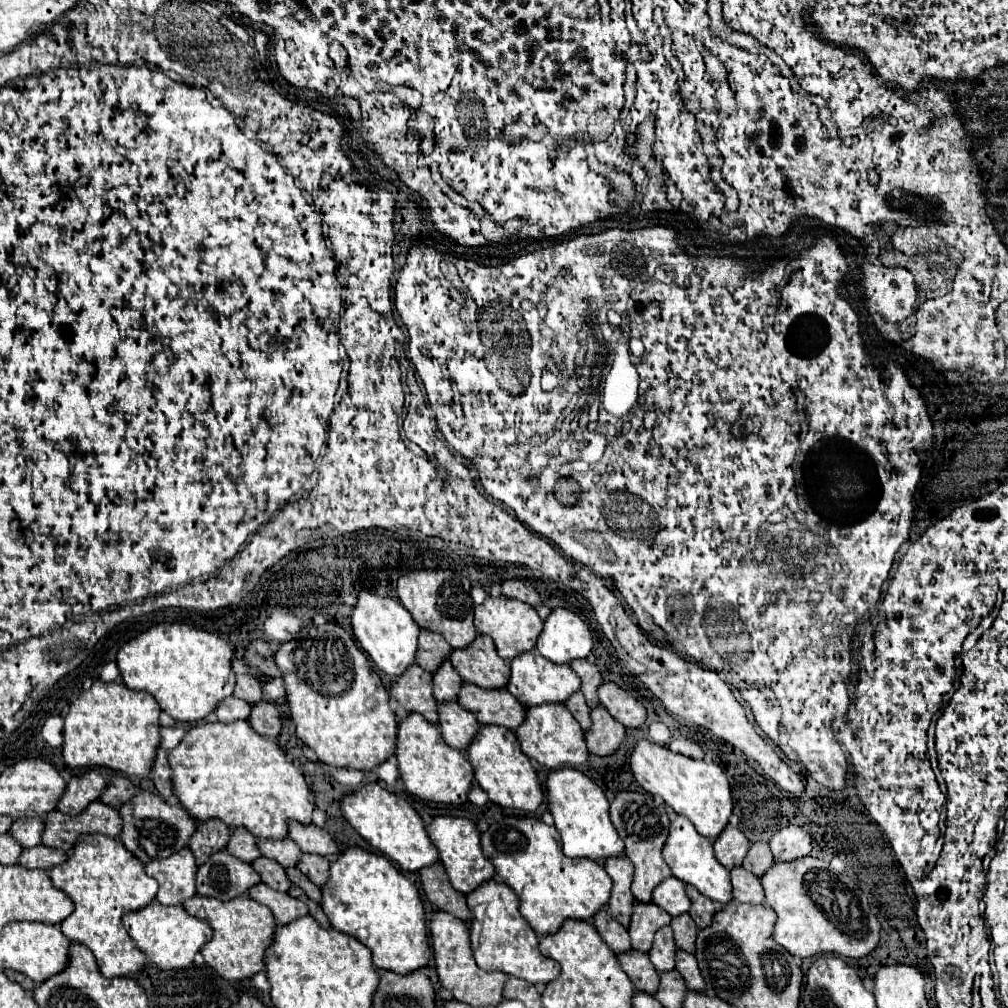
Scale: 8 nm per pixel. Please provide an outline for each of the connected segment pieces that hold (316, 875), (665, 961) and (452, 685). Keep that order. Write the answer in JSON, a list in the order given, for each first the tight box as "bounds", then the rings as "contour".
[{"bounds":[299,855,331,887],"contour":[[[303,855],[303,859],[299,861],[299,869],[317,885],[317,887],[323,887],[327,883],[327,877],[329,877],[329,865],[331,861],[327,857],[321,857],[321,855]]]},{"bounds":[649,927,675,973],"contour":[[[661,927],[655,935],[655,943],[653,949],[649,951],[651,963],[655,965],[657,973],[665,973],[675,969],[675,939],[673,939],[673,929],[671,927]]]},{"bounds":[433,661,465,703],"contour":[[[451,661],[443,663],[443,667],[439,667],[439,671],[433,675],[433,691],[439,703],[445,701],[457,701],[459,689],[465,681],[461,679],[461,675],[455,671],[455,667],[451,665]]]}]

